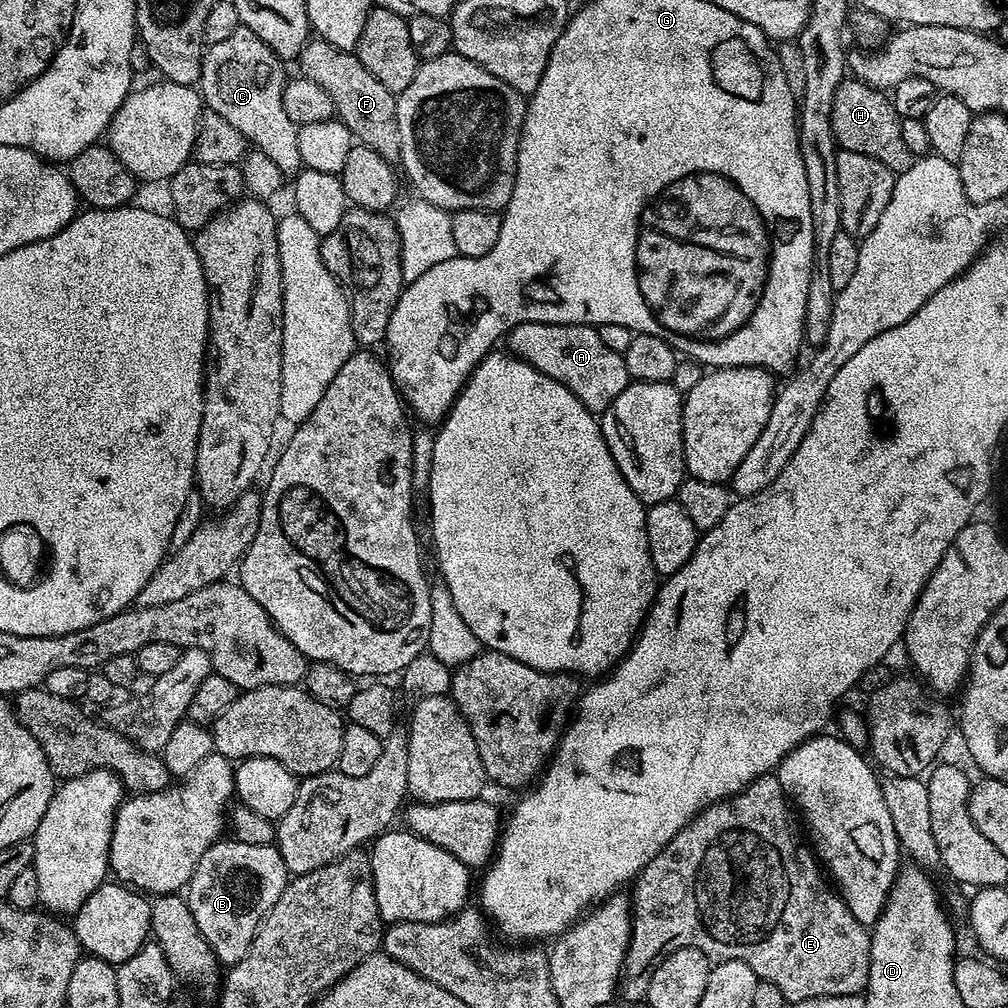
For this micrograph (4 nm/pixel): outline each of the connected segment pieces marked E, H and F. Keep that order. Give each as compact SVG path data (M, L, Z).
M774 774L759 776L754 782L750 782L738 794L728 797L727 800L718 800L708 805L695 816L666 847L655 856L650 863L640 871L640 875L634 881L634 887L630 892L630 907L632 909L632 933L628 943L626 958L618 985L621 997L624 996L630 1002L640 1003L647 997L650 986L650 978L664 957L668 957L680 948L697 948L706 954L713 962L722 960L737 960L746 962L750 970L754 970L757 980L774 982L778 990L782 990L785 1001L789 1005L796 1005L810 998L822 998L823 996L858 996L868 987L870 978L870 946L872 938L869 929L846 906L844 897L837 894L830 887L817 857L811 851L804 852L800 840L796 837L796 828L788 817L789 801L786 799L782 786Z
M846 78L834 94L832 129L837 145L845 152L866 154L894 174L905 172L912 165L912 152L902 142L901 118L894 110L891 99L883 91L863 84L855 78Z
M319 38L309 39L298 57L299 75L318 82L330 100L335 115L348 127L353 137L370 150L382 154L389 162L400 159L400 139L398 138L398 118L396 117L396 96L366 66L362 66L360 57L355 51L339 48Z

